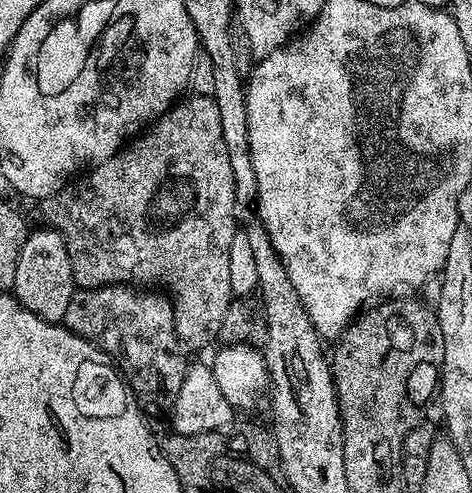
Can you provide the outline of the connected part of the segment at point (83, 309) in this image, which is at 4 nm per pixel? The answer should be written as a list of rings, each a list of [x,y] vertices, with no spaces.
[[[130,285],[77,289],[69,301],[69,309],[65,309],[62,326],[98,347],[114,364],[123,376],[123,382],[127,384],[132,400],[139,404],[144,416],[152,417],[151,415],[159,415],[162,411],[163,414],[170,412],[189,363],[188,360],[183,360],[184,352],[179,338],[175,336],[175,311],[172,310],[171,300],[166,294],[155,289],[140,289]]]

